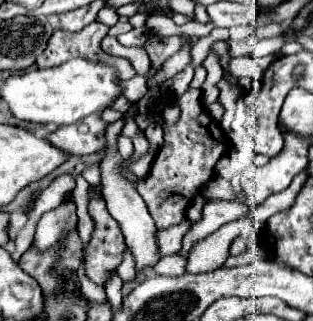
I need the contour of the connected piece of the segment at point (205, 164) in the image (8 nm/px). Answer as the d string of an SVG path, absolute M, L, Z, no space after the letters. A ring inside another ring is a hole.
M188 88L188 92L184 92L184 96L178 98L182 116L170 130L164 132L164 146L158 152L150 174L136 186L158 230L186 220L186 208L200 194L204 184L212 178L216 162L230 148L226 134L220 130L218 124L212 124L212 116L204 110L200 98L202 90L194 88Z

